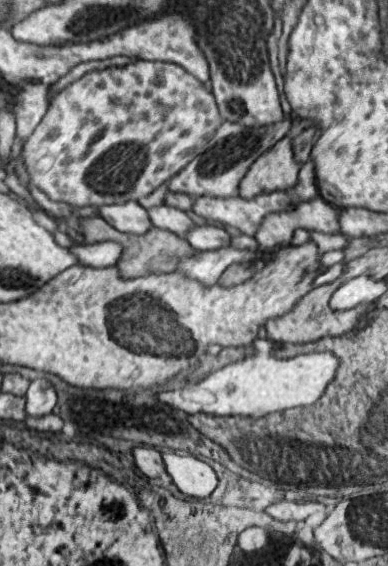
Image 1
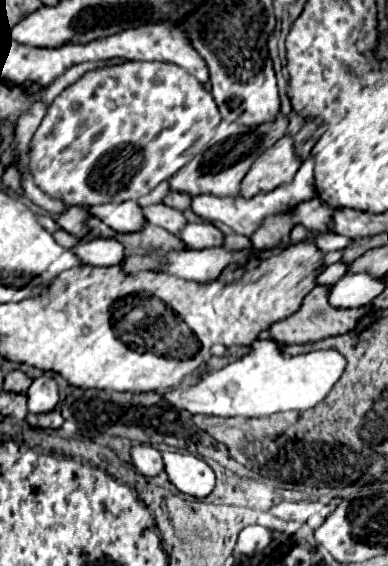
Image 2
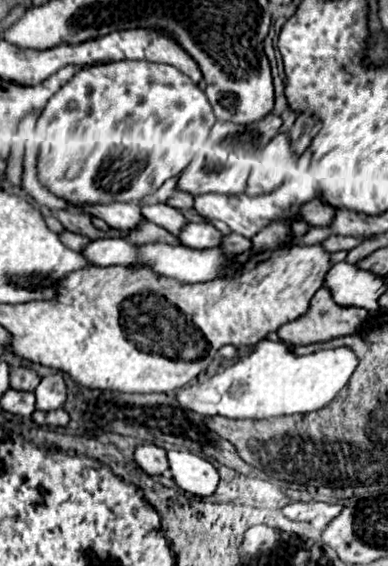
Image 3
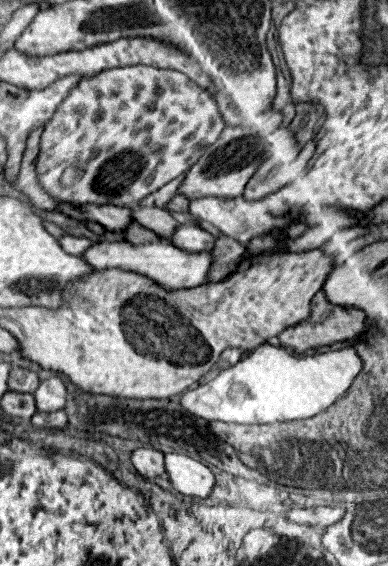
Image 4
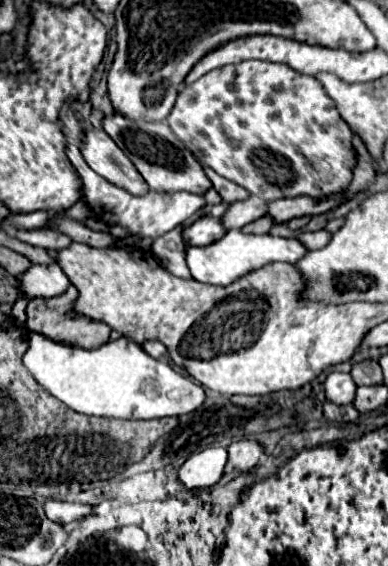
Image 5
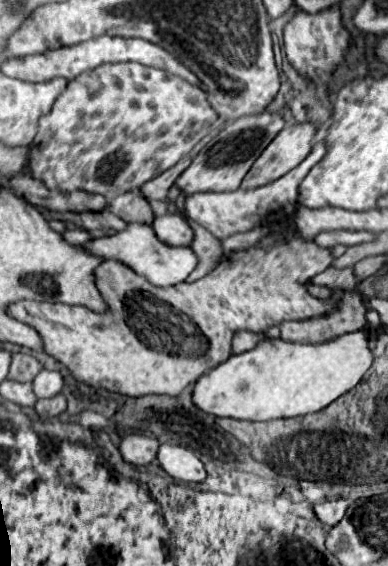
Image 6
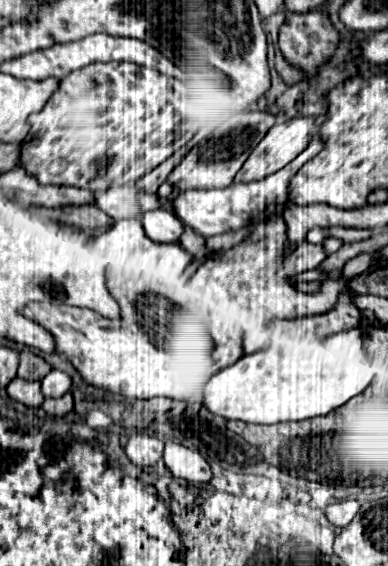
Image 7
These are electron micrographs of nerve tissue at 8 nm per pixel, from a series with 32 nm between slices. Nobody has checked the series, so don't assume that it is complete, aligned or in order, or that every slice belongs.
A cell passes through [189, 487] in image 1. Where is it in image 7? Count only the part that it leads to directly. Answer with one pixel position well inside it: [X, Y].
[189, 467]

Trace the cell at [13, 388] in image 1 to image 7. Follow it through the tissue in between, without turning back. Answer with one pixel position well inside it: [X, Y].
[32, 368]

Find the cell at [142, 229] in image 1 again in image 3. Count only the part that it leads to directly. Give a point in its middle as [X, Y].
[127, 218]

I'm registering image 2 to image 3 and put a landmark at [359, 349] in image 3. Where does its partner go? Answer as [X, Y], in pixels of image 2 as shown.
[354, 348]

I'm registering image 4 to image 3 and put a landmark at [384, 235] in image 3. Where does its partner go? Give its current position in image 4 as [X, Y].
[375, 230]

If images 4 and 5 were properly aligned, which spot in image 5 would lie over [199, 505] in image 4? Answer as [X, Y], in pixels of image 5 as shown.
[191, 500]

